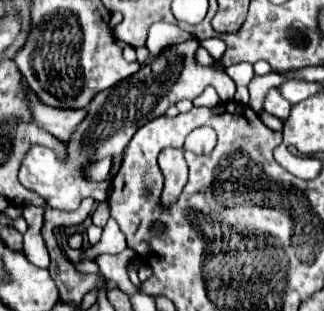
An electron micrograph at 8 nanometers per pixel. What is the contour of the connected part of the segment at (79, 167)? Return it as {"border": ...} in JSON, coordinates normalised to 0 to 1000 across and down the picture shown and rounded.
{"border":[[[571,135],[552,148],[534,148],[509,161],[497,180],[472,186],[466,206],[448,206],[423,238],[373,257],[367,270],[306,296],[269,341],[269,373],[256,392],[225,418],[219,444],[194,463],[201,469],[201,508],[182,508],[157,476],[102,463],[77,514],[59,540],[59,585],[114,617],[139,637],[139,650],[182,675],[225,675],[250,656],[256,637],[281,630],[299,650],[330,643],[343,614],[340,595],[312,585],[281,585],[256,572],[262,540],[275,540],[287,521],[318,508],[349,508],[355,495],[380,489],[398,450],[410,444],[410,424],[454,399],[460,386],[478,386],[509,367],[509,354],[552,322],[596,322],[608,315],[645,270],[664,277],[670,302],[688,328],[719,322],[725,309],[725,264],[694,232],[657,232],[651,219],[602,206],[602,161],[614,154],[608,135]]]}

